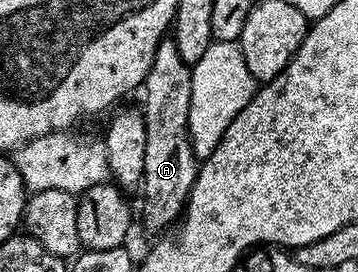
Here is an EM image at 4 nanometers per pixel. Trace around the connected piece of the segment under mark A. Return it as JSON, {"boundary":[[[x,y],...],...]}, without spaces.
{"boundary":[[[163,39],[156,47],[152,67],[144,82],[146,94],[142,97],[142,105],[140,104],[146,128],[144,171],[140,182],[142,221],[150,229],[162,229],[158,231],[169,230],[183,216],[186,200],[190,198],[200,168],[199,158],[195,157],[190,142],[188,123],[192,103],[191,72],[191,66],[180,59],[180,51],[176,51],[173,39]]]}

